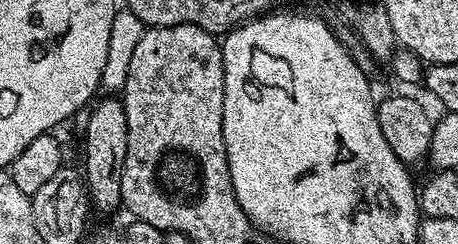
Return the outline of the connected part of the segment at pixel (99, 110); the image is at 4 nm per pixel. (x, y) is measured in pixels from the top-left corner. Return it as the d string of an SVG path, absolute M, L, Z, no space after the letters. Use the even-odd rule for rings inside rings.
M103 96L90 107L87 128L83 132L83 166L81 173L87 183L89 202L103 214L111 214L120 209L121 168L125 168L125 148L129 148L129 136L125 124L125 108L115 96ZM96 105L96 106L95 106ZM95 106L95 107L94 107Z

